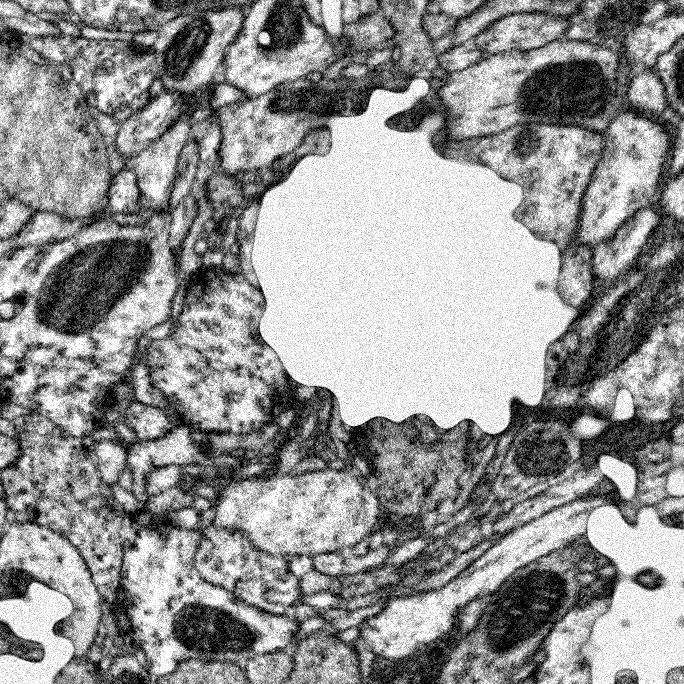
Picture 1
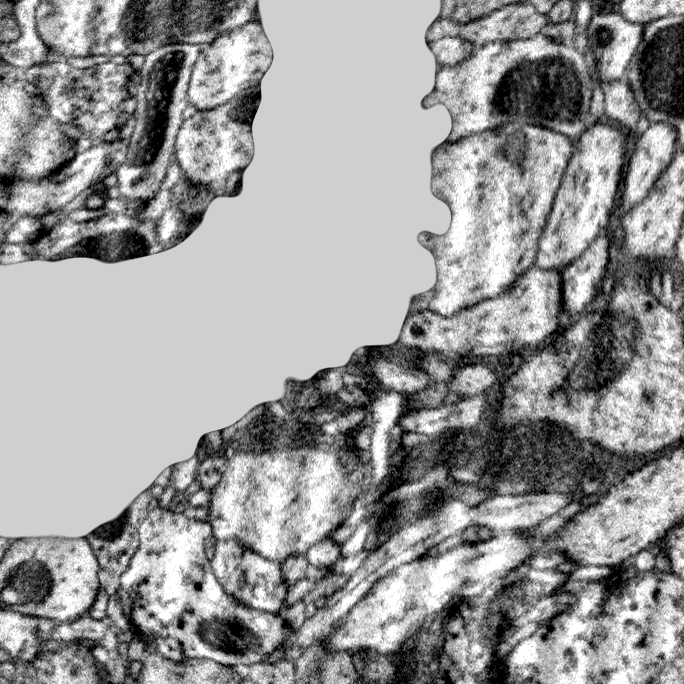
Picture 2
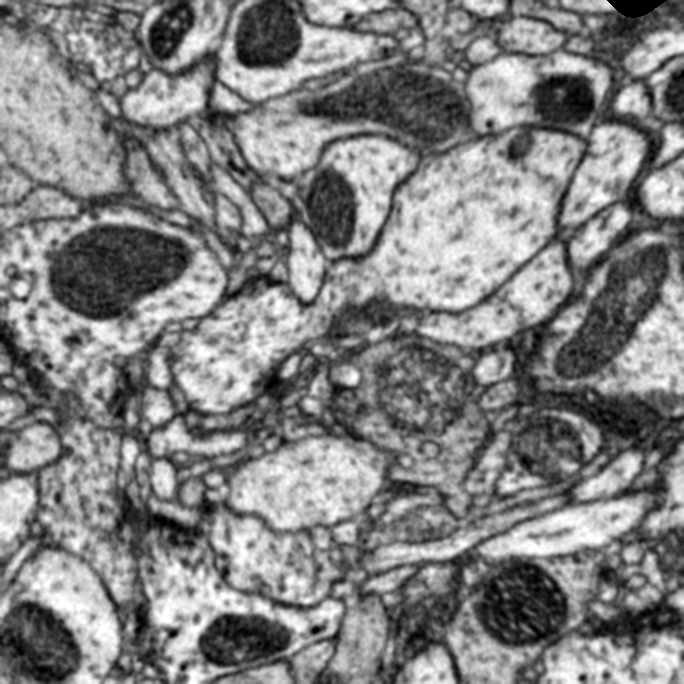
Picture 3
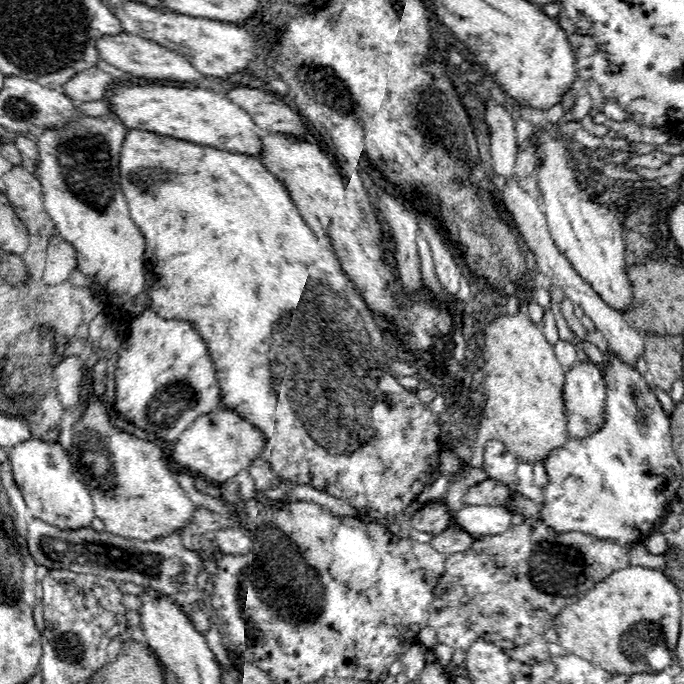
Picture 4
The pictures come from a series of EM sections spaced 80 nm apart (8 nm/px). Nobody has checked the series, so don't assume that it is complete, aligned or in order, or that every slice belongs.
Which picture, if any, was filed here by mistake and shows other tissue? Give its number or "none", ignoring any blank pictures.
none

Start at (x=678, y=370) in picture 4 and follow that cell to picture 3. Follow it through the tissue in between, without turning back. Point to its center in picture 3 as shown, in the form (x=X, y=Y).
(x=308, y=665)

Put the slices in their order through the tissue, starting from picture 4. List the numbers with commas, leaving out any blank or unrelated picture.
4, 2, 1, 3

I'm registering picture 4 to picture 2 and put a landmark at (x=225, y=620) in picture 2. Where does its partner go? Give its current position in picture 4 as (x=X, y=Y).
(x=624, y=414)

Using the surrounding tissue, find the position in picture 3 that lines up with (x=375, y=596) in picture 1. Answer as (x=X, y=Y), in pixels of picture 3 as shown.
(x=392, y=558)

